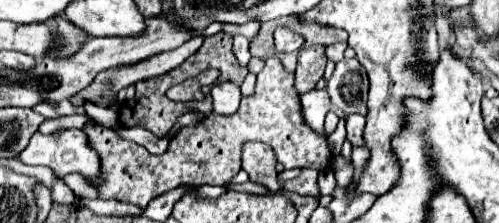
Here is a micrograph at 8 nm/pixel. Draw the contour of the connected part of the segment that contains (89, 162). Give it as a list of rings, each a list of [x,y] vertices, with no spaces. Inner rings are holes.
[[[68,129],[68,131],[62,131],[60,135],[42,135],[42,133],[36,131],[32,135],[30,145],[20,153],[18,159],[26,165],[46,165],[46,167],[50,167],[58,179],[62,179],[68,173],[80,173],[84,177],[94,177],[100,171],[98,155],[96,155],[96,151],[92,151],[88,147],[86,133],[82,129]]]

